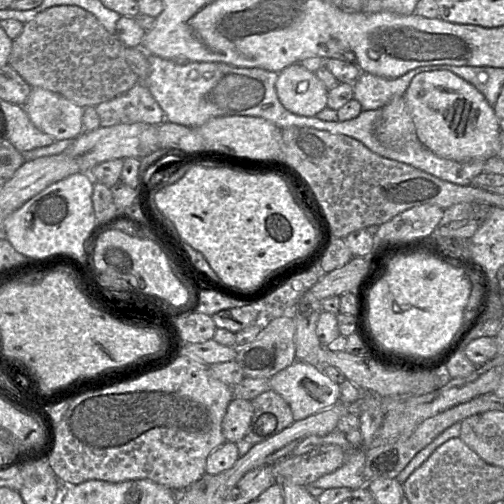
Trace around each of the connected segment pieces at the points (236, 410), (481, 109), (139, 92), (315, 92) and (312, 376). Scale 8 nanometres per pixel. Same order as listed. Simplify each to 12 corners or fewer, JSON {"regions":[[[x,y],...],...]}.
{"regions":[[[233,398],[222,421],[226,441],[242,440],[253,416],[250,400]],[[416,75],[419,141],[457,162],[498,156],[500,126],[472,84]],[[141,81],[95,108],[100,127],[159,125],[163,110]],[[299,62],[275,88],[293,114],[316,116],[328,89]],[[296,360],[270,378],[294,421],[339,401],[340,385]]]}

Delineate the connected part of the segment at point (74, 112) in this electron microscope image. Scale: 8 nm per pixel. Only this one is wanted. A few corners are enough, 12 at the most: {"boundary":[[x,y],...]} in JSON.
{"boundary":[[32,87],[22,106],[55,140],[84,131],[84,108]]}

